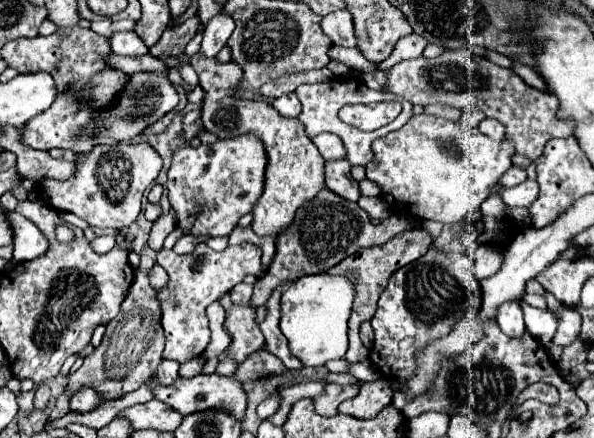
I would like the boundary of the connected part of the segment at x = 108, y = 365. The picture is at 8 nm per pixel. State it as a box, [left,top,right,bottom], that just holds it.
[68,256,166,400]

